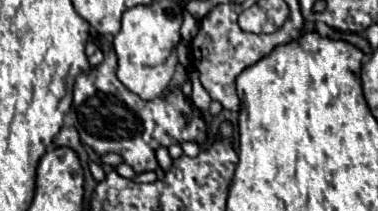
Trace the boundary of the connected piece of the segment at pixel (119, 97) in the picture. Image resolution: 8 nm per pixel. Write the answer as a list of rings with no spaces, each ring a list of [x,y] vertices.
[[[107,53],[101,65],[83,71],[75,79],[73,105],[67,121],[79,131],[79,137],[85,145],[99,155],[117,153],[127,165],[141,173],[157,167],[155,149],[159,145],[169,147],[171,143],[183,141],[201,143],[205,139],[205,121],[201,113],[183,99],[181,91],[157,97],[155,101],[143,101],[115,77],[115,61],[117,57]]]

